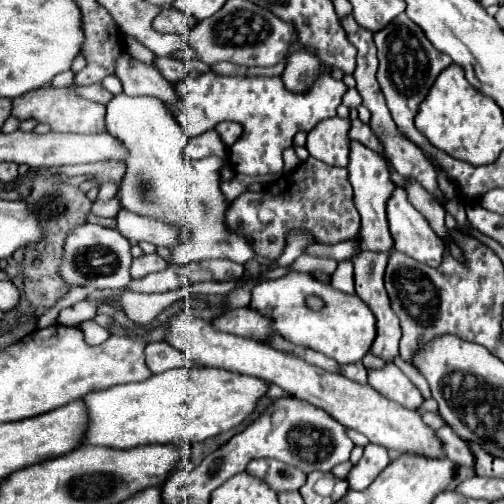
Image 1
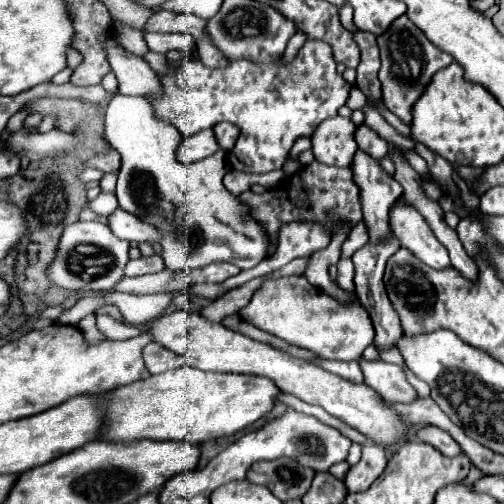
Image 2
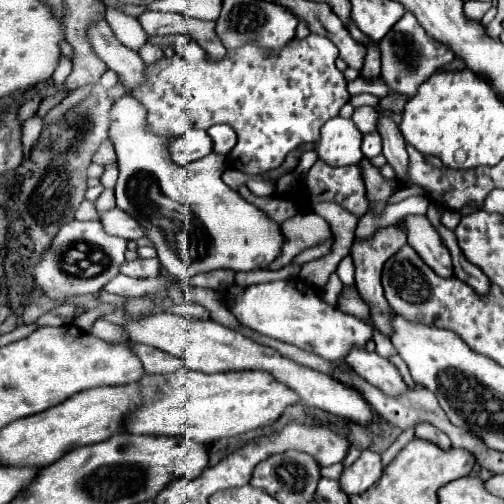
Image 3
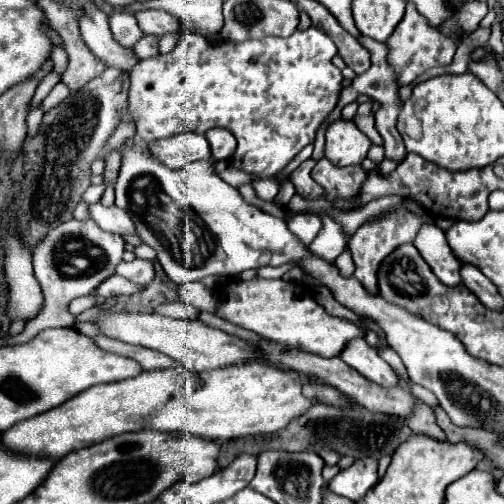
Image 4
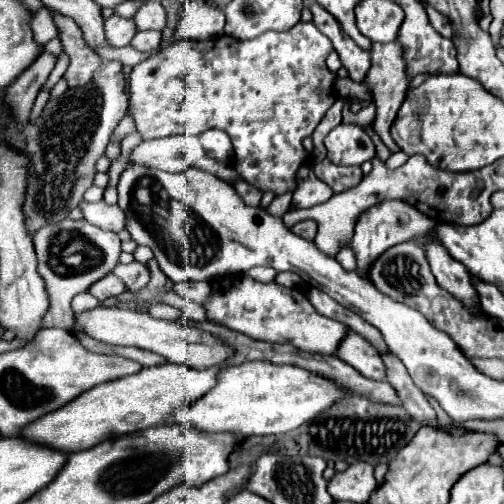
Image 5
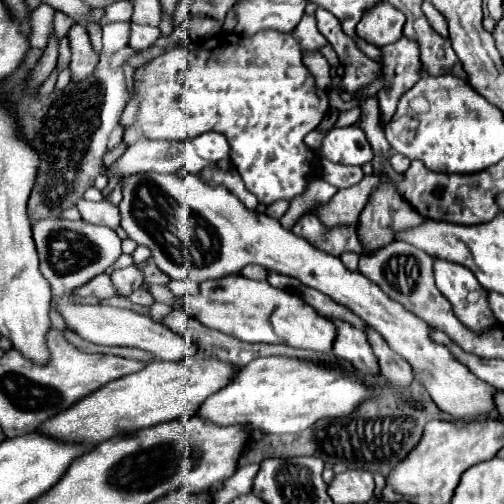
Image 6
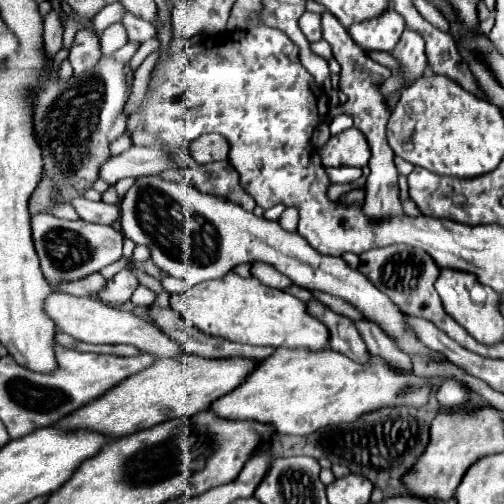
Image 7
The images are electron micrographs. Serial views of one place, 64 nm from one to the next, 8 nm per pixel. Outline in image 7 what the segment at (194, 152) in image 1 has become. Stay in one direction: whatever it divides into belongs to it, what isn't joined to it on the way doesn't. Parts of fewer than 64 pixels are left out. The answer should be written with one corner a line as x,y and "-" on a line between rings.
158,144
132,146
124,154
108,158
100,166
100,178
108,184
116,184
118,180
128,176
160,174
166,168
172,168
172,162
166,158
166,152

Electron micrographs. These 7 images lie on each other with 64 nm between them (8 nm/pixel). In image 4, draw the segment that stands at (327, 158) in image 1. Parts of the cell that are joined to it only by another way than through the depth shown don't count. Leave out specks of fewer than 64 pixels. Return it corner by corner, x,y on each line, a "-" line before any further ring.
338,120
326,130
326,158
336,166
362,164
372,142
350,120

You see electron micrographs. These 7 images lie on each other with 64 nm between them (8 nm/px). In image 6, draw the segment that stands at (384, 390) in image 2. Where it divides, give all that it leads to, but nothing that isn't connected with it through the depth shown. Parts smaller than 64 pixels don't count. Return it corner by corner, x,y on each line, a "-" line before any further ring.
332,320
332,322
336,324
336,340
332,352
342,360
352,362
364,376
376,374
378,360
366,340
366,334
348,322
342,320

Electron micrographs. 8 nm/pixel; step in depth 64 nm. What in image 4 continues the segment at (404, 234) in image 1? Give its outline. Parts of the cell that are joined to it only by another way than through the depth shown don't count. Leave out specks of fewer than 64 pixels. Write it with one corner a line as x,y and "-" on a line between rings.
430,224
422,226
414,240
414,246
420,250
422,258
428,262
428,266
442,284
448,286
462,284
462,276
460,276
462,262
452,254
444,238
444,232
438,226
430,226

